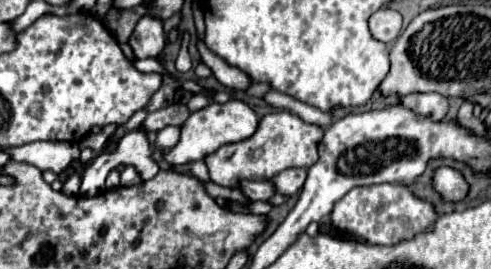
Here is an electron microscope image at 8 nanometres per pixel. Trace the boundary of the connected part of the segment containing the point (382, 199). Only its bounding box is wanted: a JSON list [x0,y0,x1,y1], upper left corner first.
[332,184,438,246]

